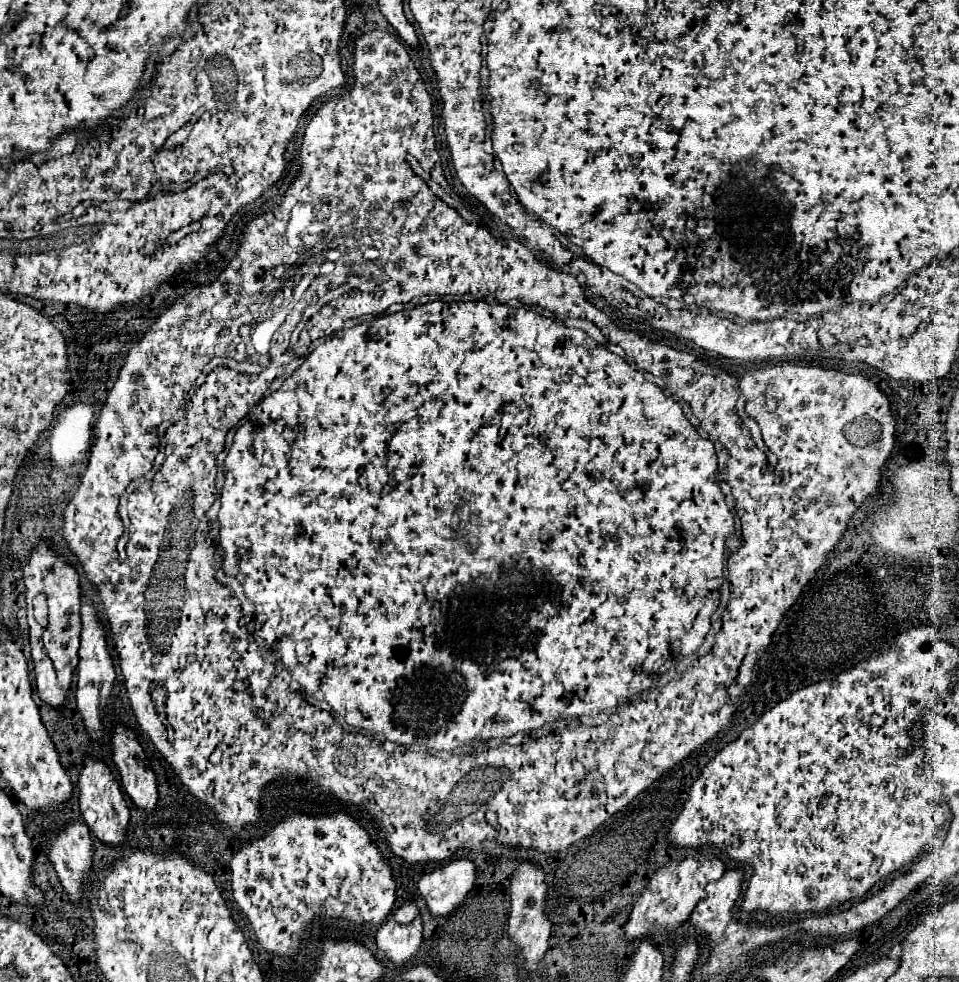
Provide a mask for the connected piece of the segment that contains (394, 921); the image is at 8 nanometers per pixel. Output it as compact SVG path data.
M406 903L394 911L376 933L378 949L394 965L406 965L422 943L422 917L414 903Z

